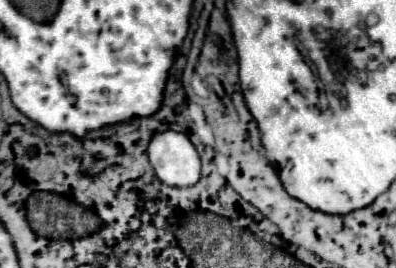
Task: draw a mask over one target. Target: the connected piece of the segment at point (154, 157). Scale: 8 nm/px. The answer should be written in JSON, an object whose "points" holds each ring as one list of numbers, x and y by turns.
{"points":[[165,131,153,135,147,155,155,175,171,187,191,187,201,177,199,153,185,133]]}

